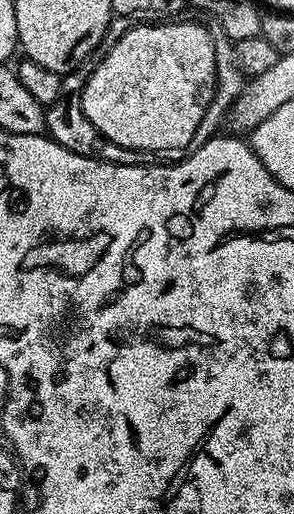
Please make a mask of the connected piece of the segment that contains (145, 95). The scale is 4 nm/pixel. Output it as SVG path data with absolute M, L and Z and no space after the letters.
M201 22L131 26L109 49L80 91L80 105L101 136L129 152L185 150L216 90L213 40Z

